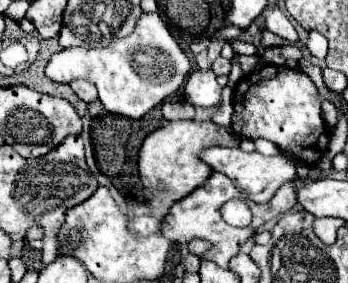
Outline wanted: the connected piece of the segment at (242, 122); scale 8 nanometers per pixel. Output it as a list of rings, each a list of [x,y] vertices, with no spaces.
[[[264,65],[262,69],[244,75],[234,87],[234,113],[232,133],[240,139],[268,139],[280,147],[280,151],[298,163],[316,165],[330,141],[330,129],[322,119],[322,99],[312,79],[300,71],[278,65]]]

